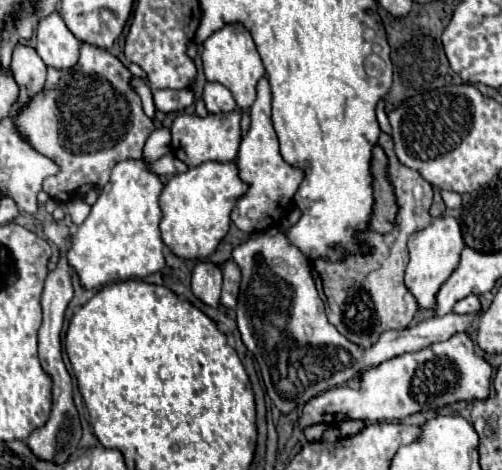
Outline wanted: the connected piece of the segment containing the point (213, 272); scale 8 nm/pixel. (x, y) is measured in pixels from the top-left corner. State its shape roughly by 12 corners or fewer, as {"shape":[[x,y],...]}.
{"shape":[[198,262],[192,292],[218,308],[222,272],[212,262]]}

